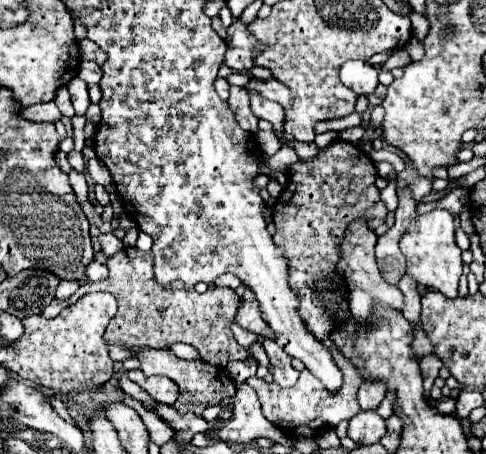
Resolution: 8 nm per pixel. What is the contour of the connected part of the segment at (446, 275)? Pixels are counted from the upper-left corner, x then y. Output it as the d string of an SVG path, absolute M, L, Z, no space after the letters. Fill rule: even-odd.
M432 210L424 216L416 216L408 234L400 240L400 250L406 256L406 274L426 290L438 290L446 298L458 296L458 280L462 276L462 250L454 238L456 220L448 210Z

